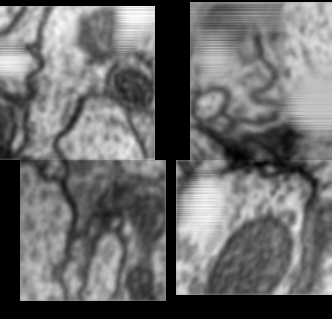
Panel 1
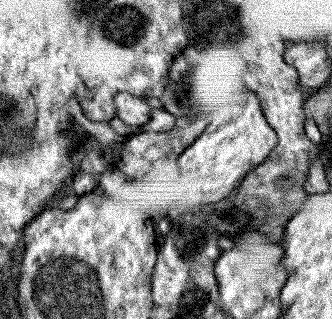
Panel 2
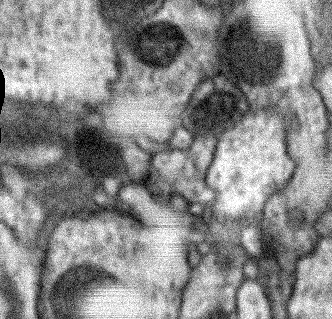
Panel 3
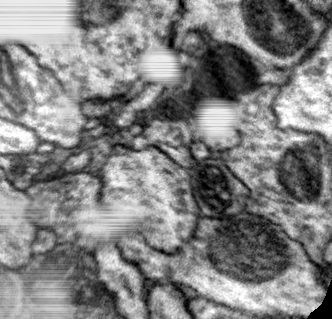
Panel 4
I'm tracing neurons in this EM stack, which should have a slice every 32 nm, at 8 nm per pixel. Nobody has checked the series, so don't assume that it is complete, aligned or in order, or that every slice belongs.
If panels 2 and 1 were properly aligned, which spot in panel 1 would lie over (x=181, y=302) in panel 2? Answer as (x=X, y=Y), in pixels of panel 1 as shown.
(x=150, y=283)

